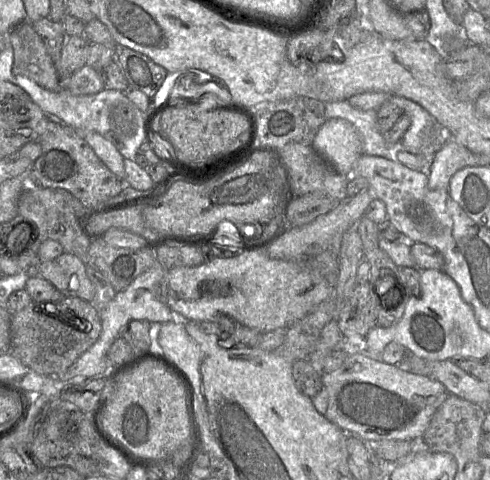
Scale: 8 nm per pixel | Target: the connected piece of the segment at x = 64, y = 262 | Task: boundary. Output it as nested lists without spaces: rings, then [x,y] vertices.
[[[63,252],[53,260],[39,262],[36,274],[49,281],[63,296],[78,297],[87,302],[95,296],[95,288],[86,274],[86,263],[74,254]]]

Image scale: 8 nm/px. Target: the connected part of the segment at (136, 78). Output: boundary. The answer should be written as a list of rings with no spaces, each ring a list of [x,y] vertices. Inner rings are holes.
[[[124,46],[116,49],[115,60],[121,66],[128,84],[154,97],[168,72],[146,55]]]

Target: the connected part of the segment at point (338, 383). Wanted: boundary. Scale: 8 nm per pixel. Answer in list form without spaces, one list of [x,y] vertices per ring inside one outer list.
[[[359,352],[349,353],[340,368],[323,374],[322,386],[328,394],[324,416],[346,434],[363,441],[410,441],[423,437],[433,415],[450,395],[431,376],[406,372]]]

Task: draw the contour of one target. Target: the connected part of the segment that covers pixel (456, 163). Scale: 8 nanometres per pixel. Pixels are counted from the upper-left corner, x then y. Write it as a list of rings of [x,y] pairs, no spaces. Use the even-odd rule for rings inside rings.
[[[449,139],[435,153],[429,170],[429,187],[431,189],[448,190],[452,176],[459,170],[468,167],[472,152],[454,139]]]

